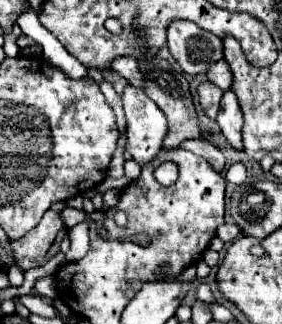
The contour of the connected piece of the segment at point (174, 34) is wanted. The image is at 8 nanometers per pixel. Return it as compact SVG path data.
M174 21L166 29L168 49L188 75L206 73L224 57L222 39L190 21Z

